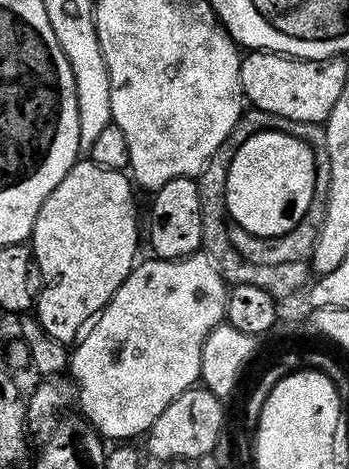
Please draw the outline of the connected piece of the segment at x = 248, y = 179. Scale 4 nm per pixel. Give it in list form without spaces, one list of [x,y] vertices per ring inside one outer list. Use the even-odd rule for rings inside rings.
[[[254,132],[239,148],[226,174],[223,201],[228,219],[233,219],[245,231],[242,233],[250,237],[274,238],[287,234],[299,223],[296,212],[305,212],[309,208],[309,200],[305,196],[313,192],[313,171],[316,168],[312,150],[299,137],[289,132]]]

